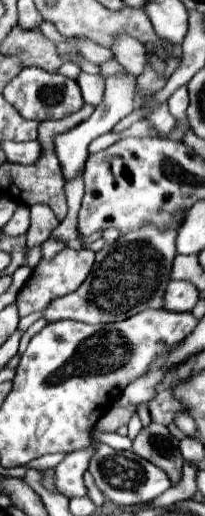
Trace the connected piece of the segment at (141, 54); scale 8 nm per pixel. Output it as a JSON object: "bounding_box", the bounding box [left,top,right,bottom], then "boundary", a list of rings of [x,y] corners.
{"bounding_box":[112,37,146,77],"boundary":[[[118,37],[112,45],[112,51],[116,55],[116,61],[134,77],[144,73],[146,69],[146,47],[140,41],[134,41],[132,37]]]}

